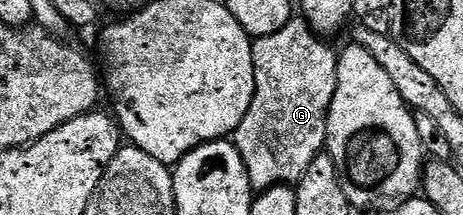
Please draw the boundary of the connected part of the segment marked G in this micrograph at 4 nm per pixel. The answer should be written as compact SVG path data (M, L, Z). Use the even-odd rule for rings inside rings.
M301 16L291 18L278 32L272 32L272 36L253 39L252 64L256 88L248 116L240 120L232 135L234 146L240 152L240 160L244 160L251 191L261 192L273 186L301 182L312 160L323 153L330 105L336 92L339 55L339 51L333 50L326 42L329 41L315 34L314 29Z

